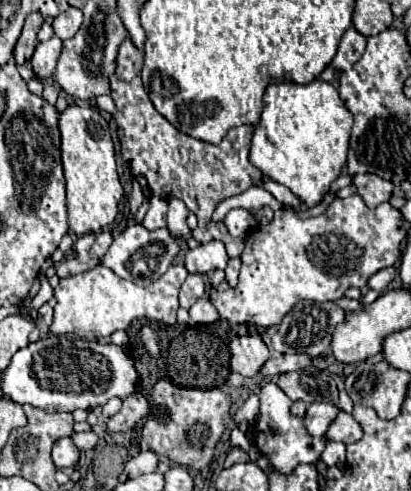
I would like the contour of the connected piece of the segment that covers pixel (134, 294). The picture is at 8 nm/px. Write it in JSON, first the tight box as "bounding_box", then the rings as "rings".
{"bounding_box":[50,265,188,341],"rings":[[[96,265],[94,269],[88,269],[84,273],[60,279],[50,301],[54,309],[54,321],[50,325],[50,331],[54,335],[74,333],[78,337],[94,341],[98,337],[110,337],[114,331],[126,329],[134,319],[150,319],[174,325],[177,323],[178,291],[186,277],[188,271],[184,265],[172,265],[158,281],[150,283],[148,287],[140,287],[132,281],[118,277],[108,267]]]}

